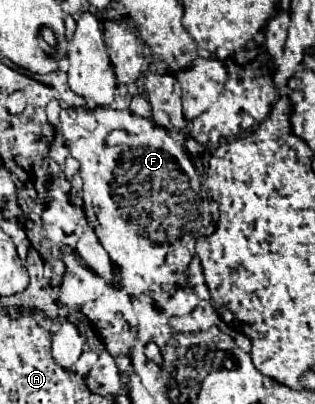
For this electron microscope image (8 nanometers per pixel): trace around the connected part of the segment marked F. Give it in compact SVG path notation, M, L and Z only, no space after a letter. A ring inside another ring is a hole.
M62 107L58 131L70 155L78 161L86 223L118 267L120 285L128 295L146 299L162 309L180 287L178 267L186 267L194 255L194 223L202 223L206 207L202 177L196 173L194 163L164 129L144 117L134 117L128 109L98 107L86 111ZM112 129L132 133L134 145L130 149L104 145Z

